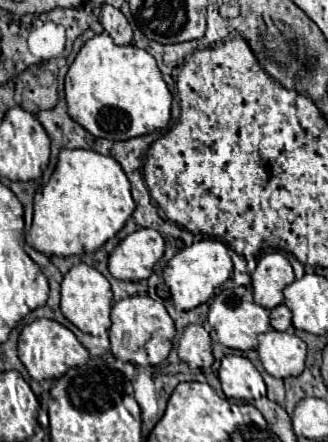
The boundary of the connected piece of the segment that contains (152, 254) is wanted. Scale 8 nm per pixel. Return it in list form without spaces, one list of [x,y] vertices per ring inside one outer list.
[[[138,229],[130,233],[112,251],[108,271],[116,279],[142,281],[152,275],[154,265],[164,255],[164,239],[154,229]]]

